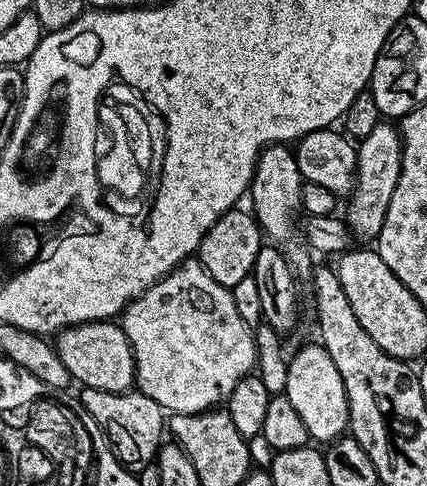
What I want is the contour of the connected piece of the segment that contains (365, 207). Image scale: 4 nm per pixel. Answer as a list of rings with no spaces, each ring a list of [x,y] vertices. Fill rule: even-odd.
[[[381,120],[377,128],[369,132],[369,136],[358,139],[355,155],[355,186],[346,199],[345,221],[351,230],[352,239],[375,240],[381,232],[381,224],[385,224],[385,212],[389,212],[389,200],[393,200],[393,188],[397,188],[397,180],[401,176],[403,140],[390,121]]]

